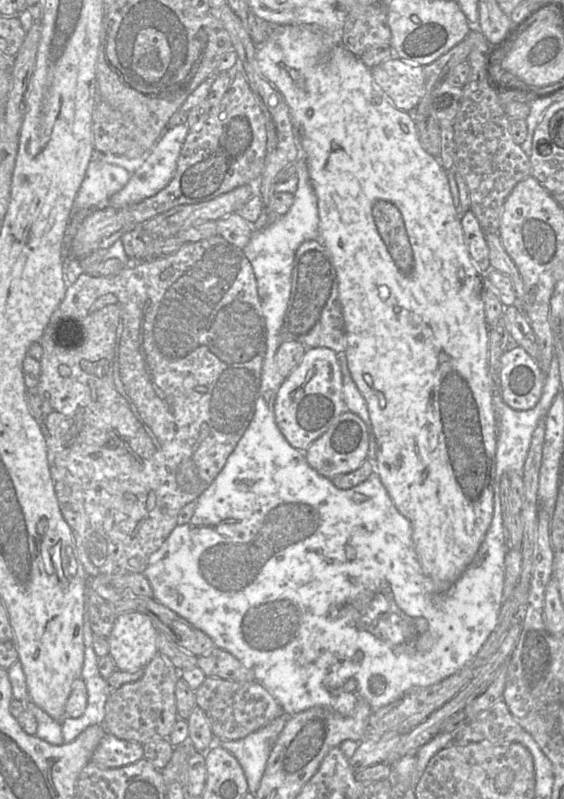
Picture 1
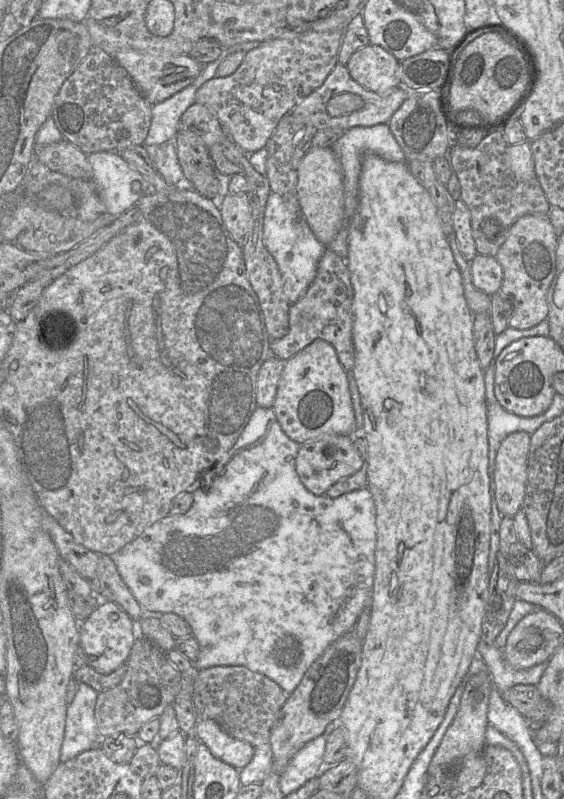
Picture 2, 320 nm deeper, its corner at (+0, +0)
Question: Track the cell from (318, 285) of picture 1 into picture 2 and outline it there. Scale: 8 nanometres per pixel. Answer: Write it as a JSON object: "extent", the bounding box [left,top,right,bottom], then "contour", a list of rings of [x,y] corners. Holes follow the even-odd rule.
{"extent":[270,249,355,372],"contour":[[[327,249],[318,263],[314,280],[303,296],[290,306],[288,333],[270,341],[270,356],[286,361],[313,341],[323,340],[334,347],[344,370],[351,372],[355,364],[352,302],[353,288],[346,260]]]}

